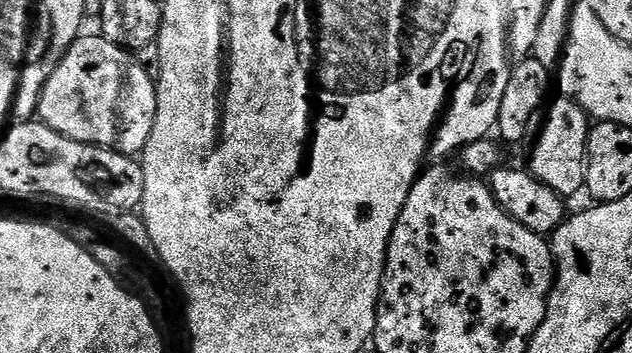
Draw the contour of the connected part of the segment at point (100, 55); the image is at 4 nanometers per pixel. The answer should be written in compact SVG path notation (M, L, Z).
M80 36L72 43L70 51L60 59L58 67L52 72L52 76L48 76L44 88L38 96L37 117L48 128L60 132L60 136L68 136L72 140L83 142L84 144L92 144L93 146L109 146L119 150L122 154L128 154L131 156L141 155L142 149L148 144L148 136L152 136L152 124L156 120L156 100L158 99L158 92L155 79L150 78L148 72L144 72L144 68L139 64L137 57L135 57L131 51L122 50L119 46L112 44L106 38L101 36L95 36L95 38L86 37L87 36Z

